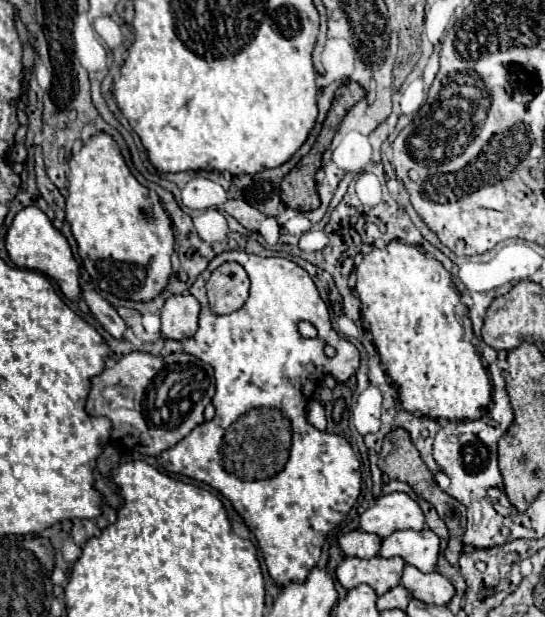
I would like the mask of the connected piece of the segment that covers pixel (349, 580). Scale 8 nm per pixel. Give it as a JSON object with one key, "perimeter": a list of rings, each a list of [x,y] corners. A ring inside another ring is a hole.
{"perimeter":[[[345,557],[337,567],[337,579],[345,589],[353,589],[361,583],[367,583],[377,591],[377,595],[383,595],[401,583],[403,567],[405,561],[401,557]]]}

